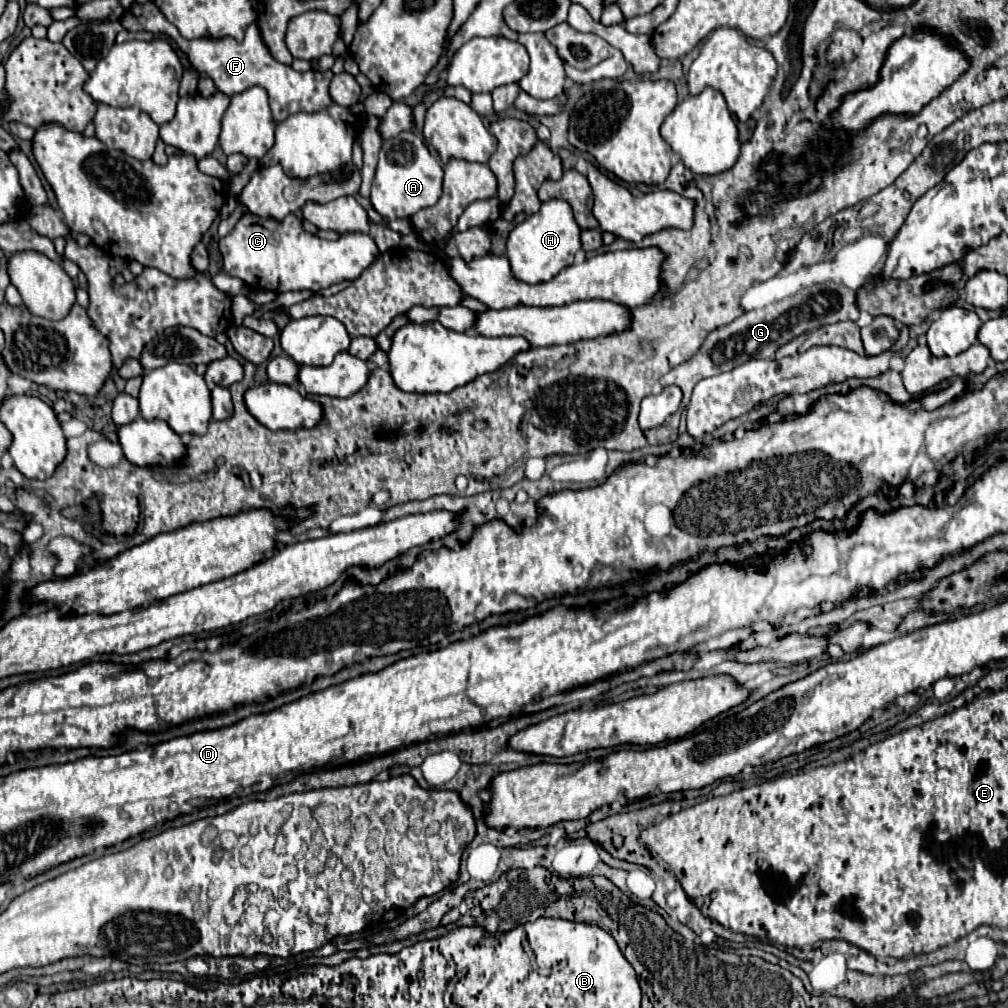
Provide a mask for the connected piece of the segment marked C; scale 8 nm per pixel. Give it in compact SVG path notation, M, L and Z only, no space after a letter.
M244 214L234 232L220 240L224 272L240 278L254 290L322 290L342 280L356 280L378 256L376 242L362 232L342 234L338 240L322 240L308 234L296 214L284 220L264 220L256 214Z

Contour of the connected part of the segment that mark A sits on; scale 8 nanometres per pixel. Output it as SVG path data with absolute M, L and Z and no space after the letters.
M400 132L384 142L372 184L370 202L386 218L412 218L422 208L430 208L442 194L442 162L430 154L424 140L414 132Z

